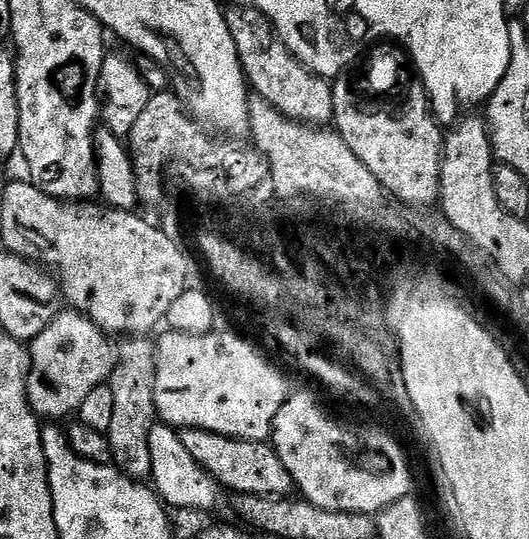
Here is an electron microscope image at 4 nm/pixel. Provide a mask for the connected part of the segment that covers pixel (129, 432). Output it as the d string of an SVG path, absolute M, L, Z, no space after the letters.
M126 337L117 348L118 363L110 374L108 386L112 389L113 409L112 425L105 431L106 439L112 449L112 463L122 474L139 481L149 480L152 476L152 448L148 445L148 437L152 433L158 419L158 410L154 404L154 378L158 369L158 353L153 342L146 337Z

